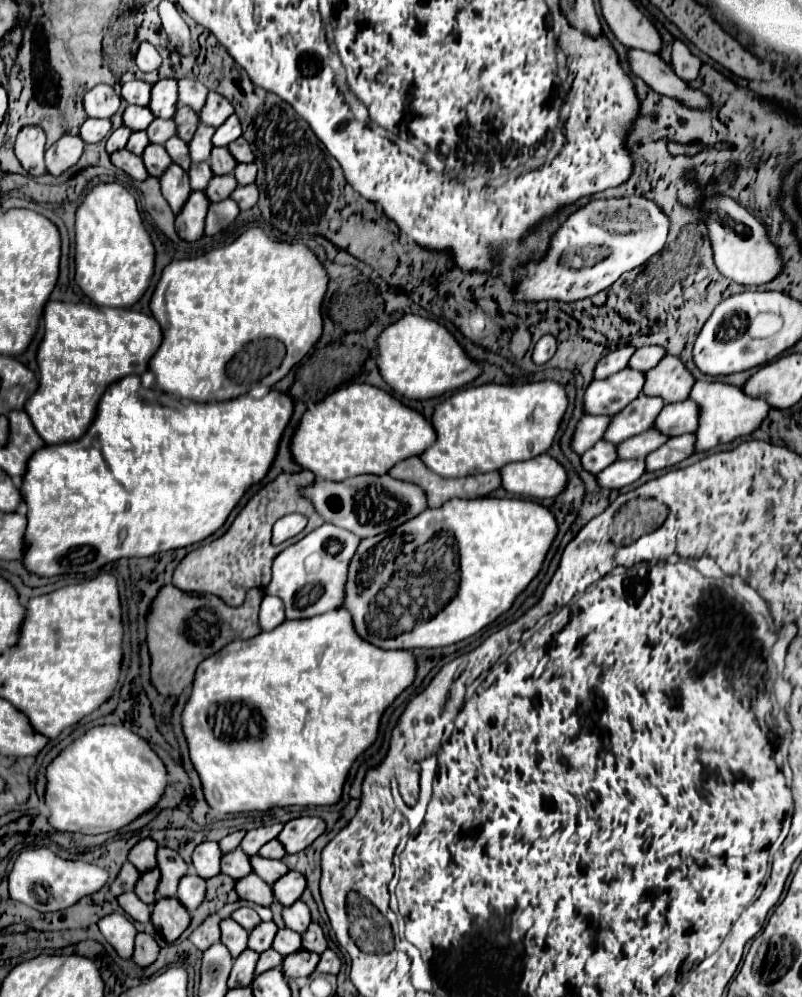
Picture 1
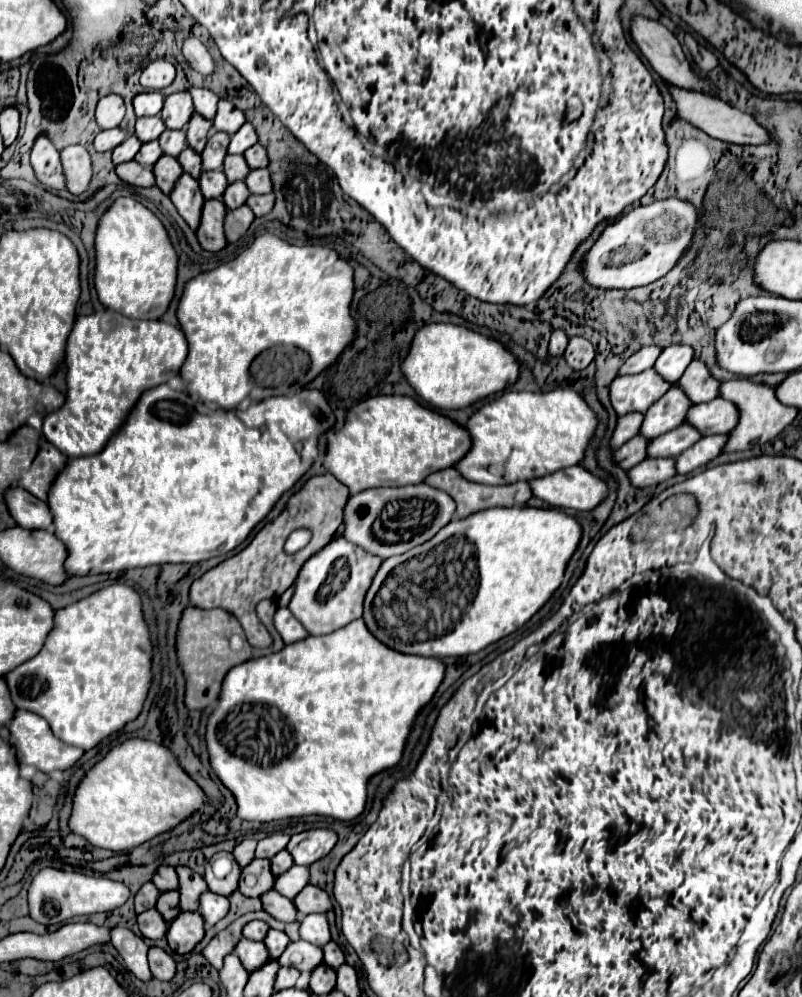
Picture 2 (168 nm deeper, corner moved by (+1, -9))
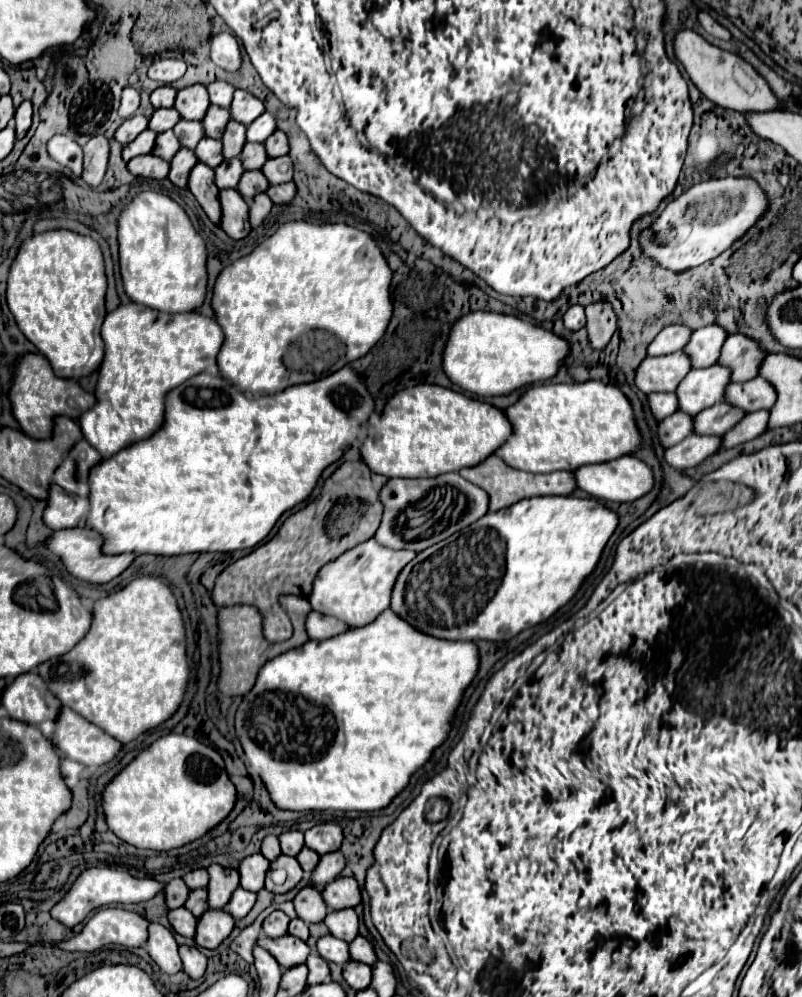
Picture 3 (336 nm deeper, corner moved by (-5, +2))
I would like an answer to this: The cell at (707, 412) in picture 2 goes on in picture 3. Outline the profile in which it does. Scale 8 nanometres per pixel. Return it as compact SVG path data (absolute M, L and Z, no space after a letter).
M752 378L742 384L730 384L724 392L724 402L742 408L744 414L766 410L774 404L776 392L764 378Z

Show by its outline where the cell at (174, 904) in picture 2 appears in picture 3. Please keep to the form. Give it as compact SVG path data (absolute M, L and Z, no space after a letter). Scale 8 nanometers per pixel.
M200 888L200 890L190 890L188 894L188 900L184 902L184 908L188 912L192 912L196 918L204 914L206 910L206 888Z

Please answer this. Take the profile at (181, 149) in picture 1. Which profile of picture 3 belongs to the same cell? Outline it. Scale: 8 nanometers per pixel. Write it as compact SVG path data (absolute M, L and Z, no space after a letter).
M202 138L196 146L196 156L200 162L208 164L210 168L216 168L224 158L222 158L222 142L212 140L212 138Z

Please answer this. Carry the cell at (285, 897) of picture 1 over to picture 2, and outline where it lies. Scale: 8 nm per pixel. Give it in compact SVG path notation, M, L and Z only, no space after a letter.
M308 885L304 891L300 891L300 895L294 899L296 907L298 907L298 915L306 917L310 913L326 913L332 909L332 901L330 895L314 885Z

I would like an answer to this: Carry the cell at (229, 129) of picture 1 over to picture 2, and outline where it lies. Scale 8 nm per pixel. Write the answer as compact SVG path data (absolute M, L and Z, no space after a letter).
M244 123L242 129L232 135L228 153L238 153L238 155L242 155L246 149L250 149L250 147L256 145L256 143L258 143L258 135L256 135L254 125L252 125L252 123Z

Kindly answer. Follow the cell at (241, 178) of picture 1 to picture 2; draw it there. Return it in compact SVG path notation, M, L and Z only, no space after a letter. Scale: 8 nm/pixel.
M252 169L246 185L252 193L270 193L272 191L272 179L270 179L270 171L268 169Z

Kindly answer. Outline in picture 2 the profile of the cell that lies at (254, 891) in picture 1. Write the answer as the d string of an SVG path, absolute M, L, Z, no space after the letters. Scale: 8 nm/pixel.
M268 891L268 895L262 897L262 903L264 903L264 911L268 911L274 919L284 921L284 923L298 921L298 917L296 917L298 911L296 911L294 901L280 895L278 891Z

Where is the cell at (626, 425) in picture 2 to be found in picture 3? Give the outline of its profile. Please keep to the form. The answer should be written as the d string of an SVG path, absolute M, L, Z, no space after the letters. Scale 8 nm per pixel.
M660 392L660 394L650 394L648 396L648 408L650 408L650 412L656 420L662 420L662 418L676 412L678 402L676 402L676 396L672 392L670 394Z

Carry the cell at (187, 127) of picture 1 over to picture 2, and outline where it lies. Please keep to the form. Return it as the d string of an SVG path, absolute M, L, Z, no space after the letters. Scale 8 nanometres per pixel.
M194 113L188 127L186 127L186 133L188 133L188 143L190 147L196 151L196 153L202 153L206 141L208 141L208 131L212 127L212 121L204 119L202 115Z

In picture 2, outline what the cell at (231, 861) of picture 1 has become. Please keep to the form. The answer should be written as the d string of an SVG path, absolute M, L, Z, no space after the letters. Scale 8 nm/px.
M254 859L244 867L240 879L240 893L246 897L262 897L266 891L274 889L274 875L270 871L270 859Z

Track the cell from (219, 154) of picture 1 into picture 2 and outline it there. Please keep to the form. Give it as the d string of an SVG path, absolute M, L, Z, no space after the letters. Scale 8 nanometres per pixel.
M226 155L224 159L224 173L228 175L228 181L244 181L246 175L250 173L250 167L244 159L244 155Z

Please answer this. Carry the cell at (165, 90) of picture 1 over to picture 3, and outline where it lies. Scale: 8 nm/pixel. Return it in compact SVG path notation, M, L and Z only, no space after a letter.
M192 84L178 90L176 102L174 102L174 108L180 112L180 116L188 120L202 120L208 106L210 106L208 92L206 92L206 86L202 84Z

